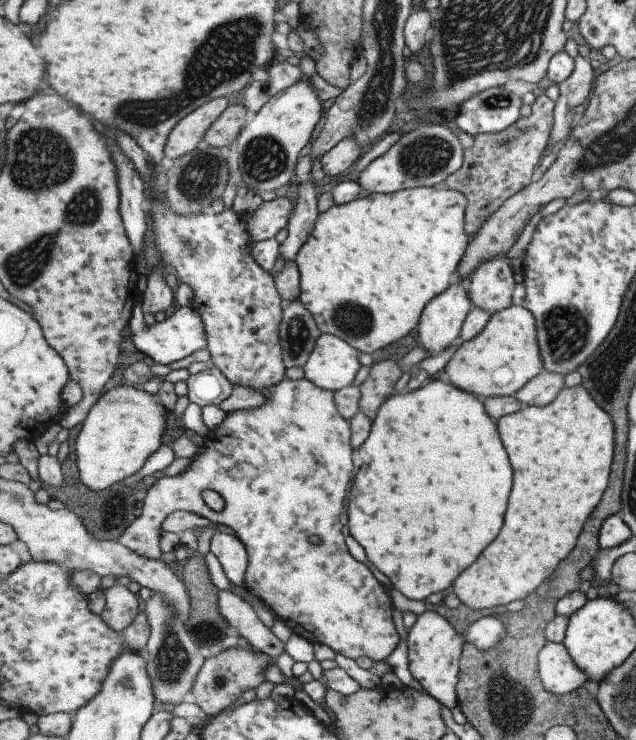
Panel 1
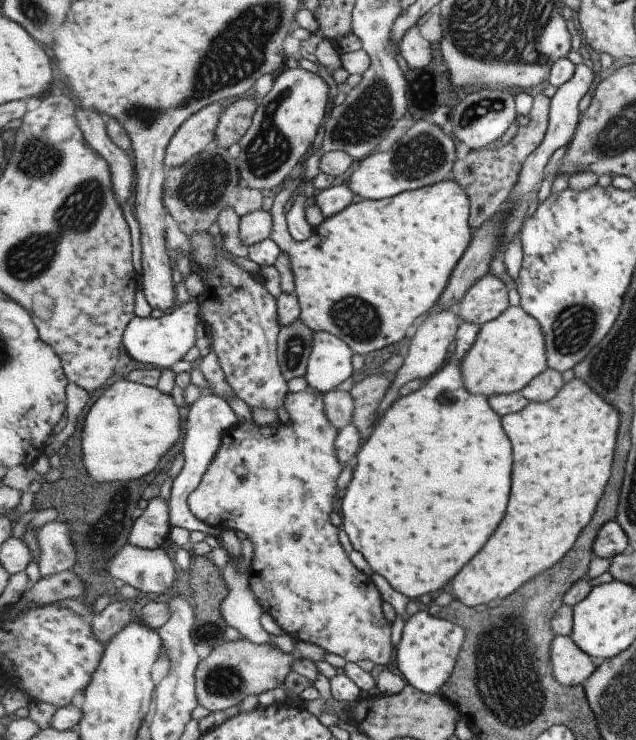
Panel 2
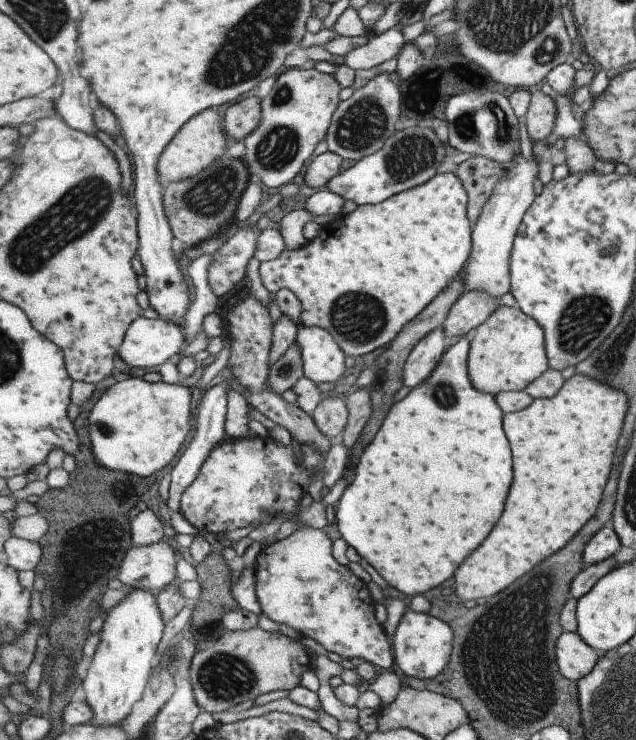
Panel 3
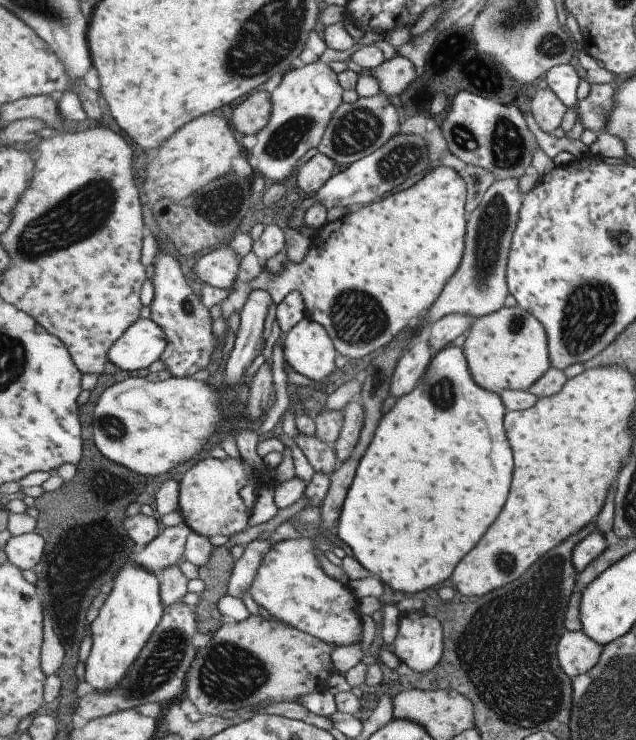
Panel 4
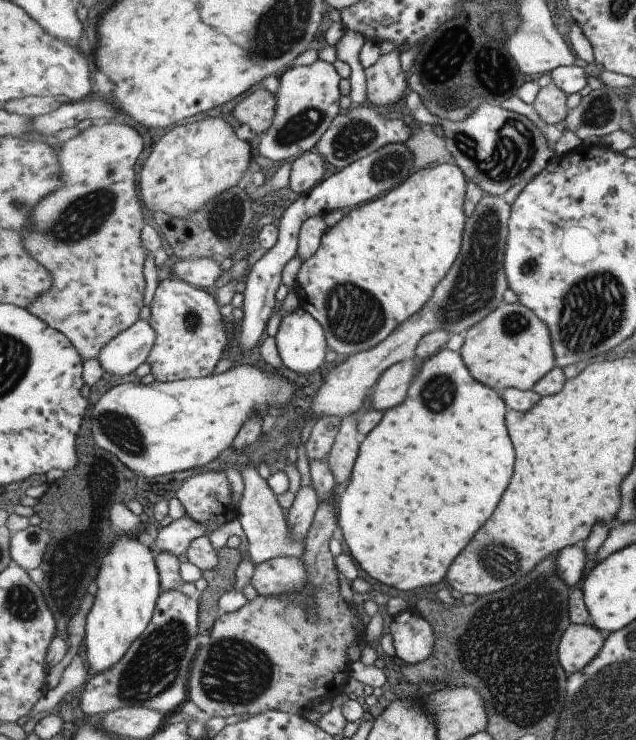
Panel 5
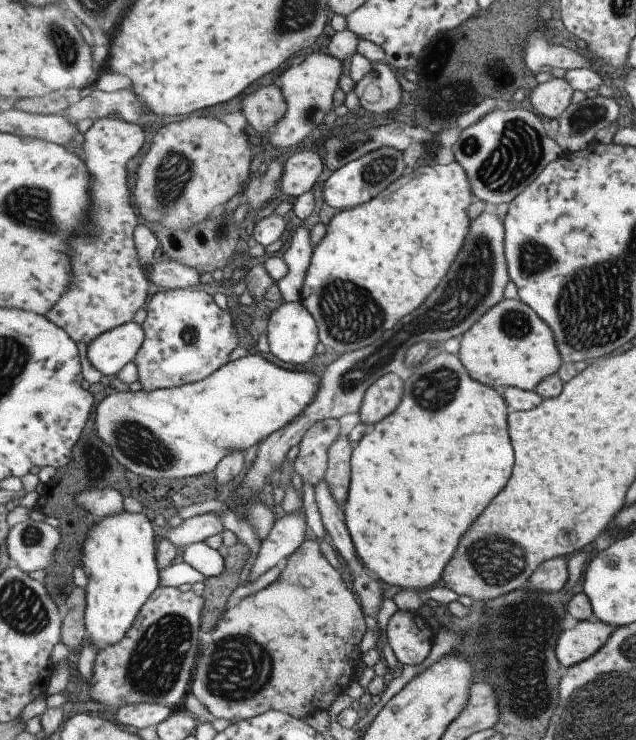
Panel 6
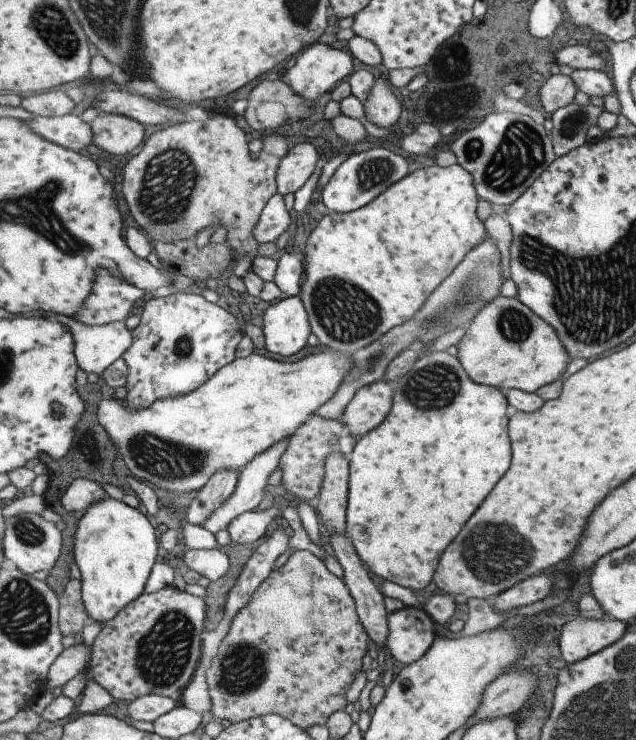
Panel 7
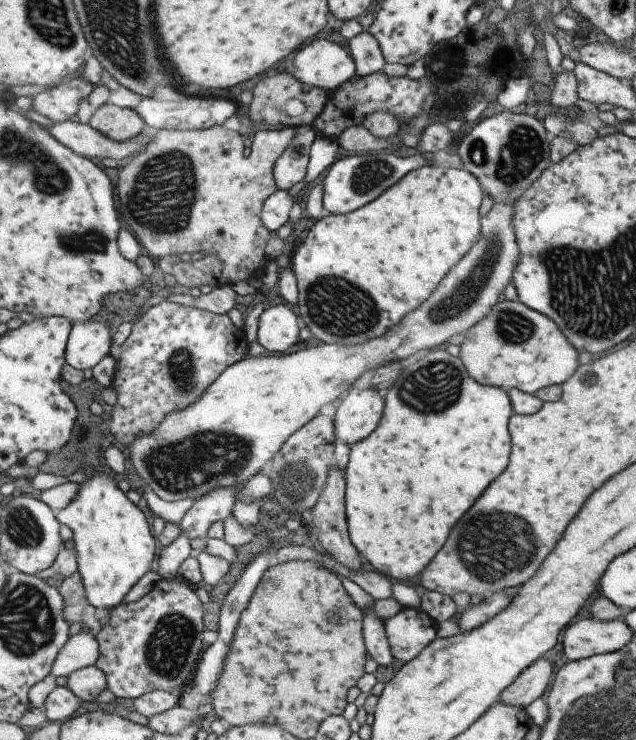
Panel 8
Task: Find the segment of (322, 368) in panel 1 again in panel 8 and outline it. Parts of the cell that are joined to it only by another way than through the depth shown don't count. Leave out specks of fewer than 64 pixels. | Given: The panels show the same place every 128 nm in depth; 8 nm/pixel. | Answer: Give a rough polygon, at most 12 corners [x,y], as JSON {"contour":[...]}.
{"contour":[[290,304],[264,309],[257,341],[269,352],[300,342],[299,316]]}

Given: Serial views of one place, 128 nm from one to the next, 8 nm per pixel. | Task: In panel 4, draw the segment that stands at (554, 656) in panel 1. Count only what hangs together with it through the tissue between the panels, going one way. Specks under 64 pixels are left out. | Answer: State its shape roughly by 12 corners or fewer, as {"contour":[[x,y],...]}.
{"contour":[[568,631],[559,661],[571,678],[599,665],[603,646],[581,631]]}

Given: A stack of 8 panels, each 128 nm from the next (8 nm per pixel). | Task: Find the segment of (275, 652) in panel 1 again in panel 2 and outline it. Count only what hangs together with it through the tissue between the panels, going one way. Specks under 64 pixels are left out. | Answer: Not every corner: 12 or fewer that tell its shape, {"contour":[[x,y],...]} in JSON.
{"contour":[[229,562],[220,606],[228,626],[254,644],[273,645],[249,573]]}

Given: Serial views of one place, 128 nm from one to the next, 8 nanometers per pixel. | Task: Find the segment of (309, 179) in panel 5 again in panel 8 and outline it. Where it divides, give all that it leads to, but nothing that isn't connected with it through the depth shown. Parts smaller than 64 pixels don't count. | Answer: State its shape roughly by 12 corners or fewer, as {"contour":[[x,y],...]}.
{"contour":[[310,125],[295,140],[274,168],[278,188],[291,190],[305,180],[317,135]]}

